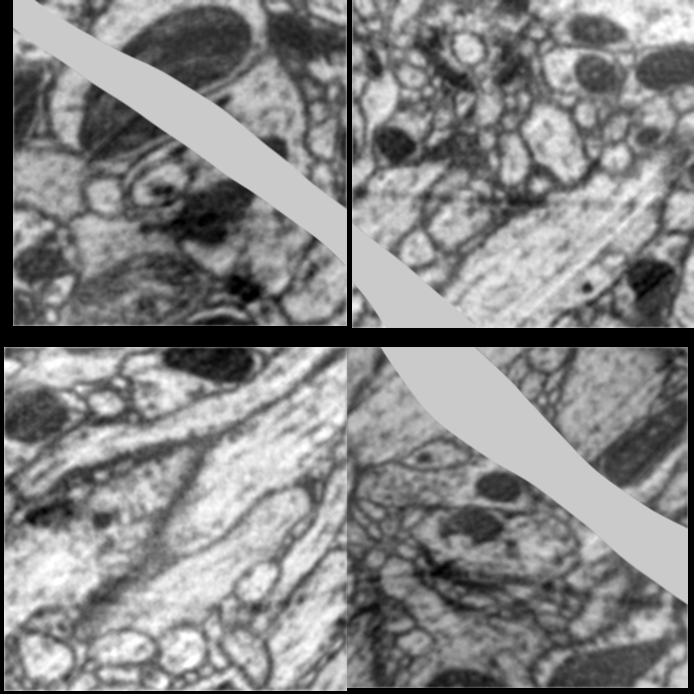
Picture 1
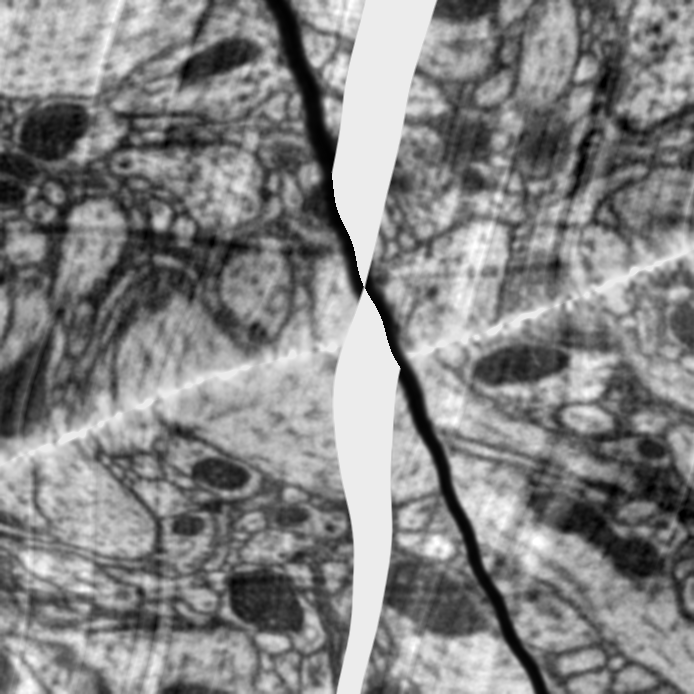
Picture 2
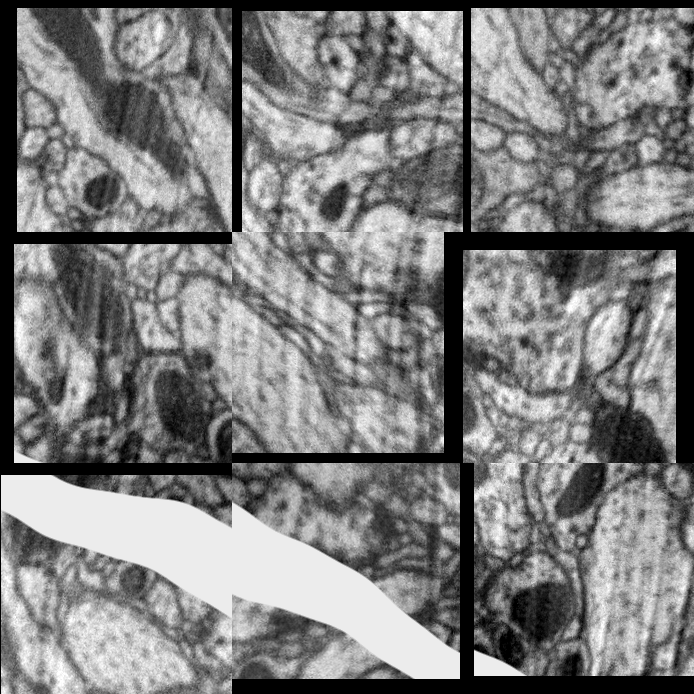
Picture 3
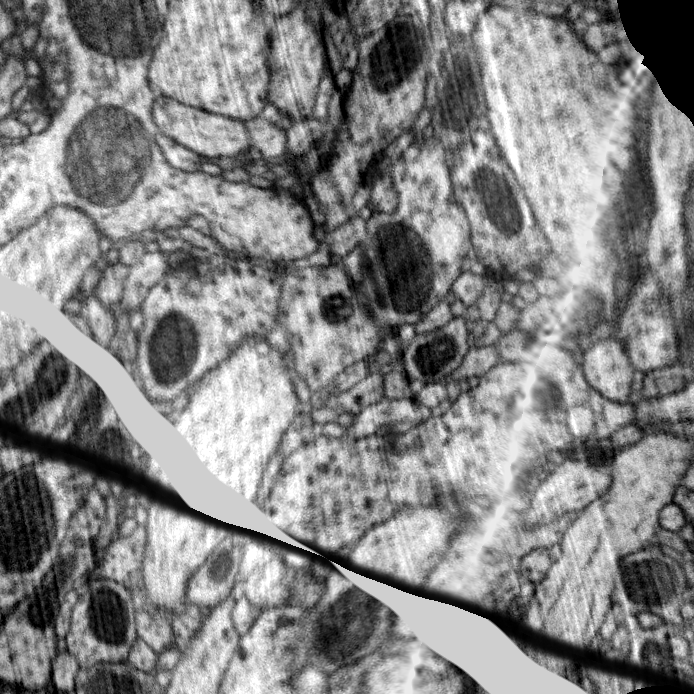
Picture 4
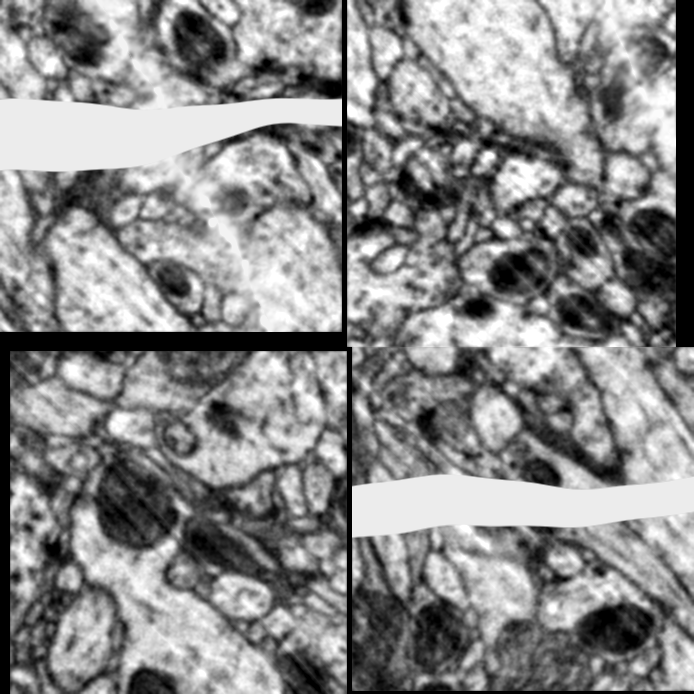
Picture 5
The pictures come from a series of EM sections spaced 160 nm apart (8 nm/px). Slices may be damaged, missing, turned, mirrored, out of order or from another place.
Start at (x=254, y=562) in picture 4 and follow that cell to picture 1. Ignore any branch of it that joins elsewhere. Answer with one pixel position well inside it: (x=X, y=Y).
(x=107, y=404)

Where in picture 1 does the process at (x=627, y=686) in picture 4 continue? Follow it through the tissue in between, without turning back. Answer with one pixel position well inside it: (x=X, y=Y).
(x=49, y=181)

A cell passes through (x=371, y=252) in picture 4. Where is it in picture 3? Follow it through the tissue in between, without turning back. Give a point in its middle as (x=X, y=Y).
(x=485, y=477)

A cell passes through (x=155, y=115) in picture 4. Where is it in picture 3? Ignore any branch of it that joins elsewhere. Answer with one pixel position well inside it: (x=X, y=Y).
(x=405, y=593)

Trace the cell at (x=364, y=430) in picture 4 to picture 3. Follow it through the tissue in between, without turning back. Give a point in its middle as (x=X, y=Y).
(x=392, y=331)

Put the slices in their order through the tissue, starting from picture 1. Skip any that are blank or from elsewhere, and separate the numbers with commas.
1, 5, 2, 3, 4

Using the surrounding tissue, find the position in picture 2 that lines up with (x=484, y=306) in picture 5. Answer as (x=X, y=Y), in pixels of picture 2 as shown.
(x=78, y=89)

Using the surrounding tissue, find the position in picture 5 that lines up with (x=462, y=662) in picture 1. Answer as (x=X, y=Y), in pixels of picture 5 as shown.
(x=278, y=7)

